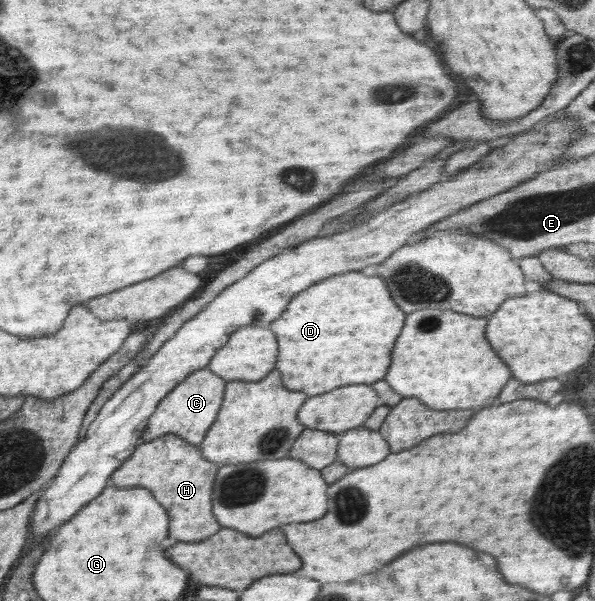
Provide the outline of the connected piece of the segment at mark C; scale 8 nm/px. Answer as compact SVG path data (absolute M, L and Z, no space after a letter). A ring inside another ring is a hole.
M207 367L189 374L158 403L154 413L150 415L146 423L146 429L138 438L137 445L145 444L166 434L176 434L184 438L189 444L198 446L210 426L216 421L224 400L227 382L222 377L212 373Z

